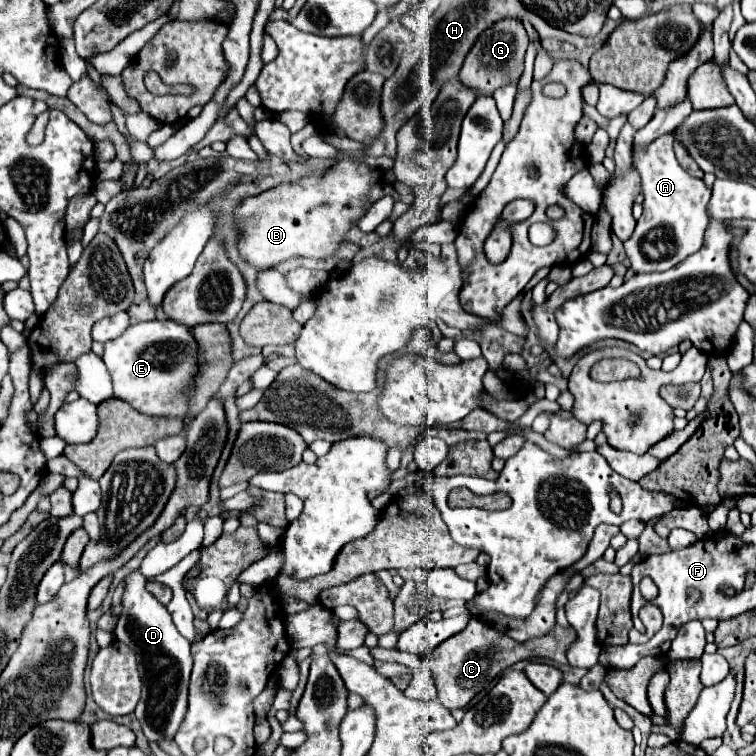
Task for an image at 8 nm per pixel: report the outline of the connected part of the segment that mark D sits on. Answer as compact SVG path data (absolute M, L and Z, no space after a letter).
M138 569L124 577L122 613L114 635L118 641L124 641L130 649L134 649L138 659L138 669L144 685L134 715L142 723L146 739L158 741L166 735L172 739L186 713L188 679L192 669L190 641L178 633L168 609L156 601L152 593L148 593L146 577Z

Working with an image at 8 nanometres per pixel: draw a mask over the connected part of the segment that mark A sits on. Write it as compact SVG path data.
M664 135L652 141L646 149L634 153L636 169L642 177L644 213L636 223L636 229L628 241L624 241L630 267L636 273L666 271L678 265L688 255L696 253L704 245L704 233L708 229L708 201L710 187L702 179L692 177L674 155L674 137Z

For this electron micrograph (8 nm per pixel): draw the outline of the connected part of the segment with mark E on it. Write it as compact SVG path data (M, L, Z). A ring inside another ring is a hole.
M154 319L130 325L120 337L104 345L102 361L106 363L114 383L114 397L128 401L136 411L152 417L184 417L188 413L188 405L196 387L196 377L200 373L200 347L196 337L192 337L190 327L184 327L170 319L166 321Z

